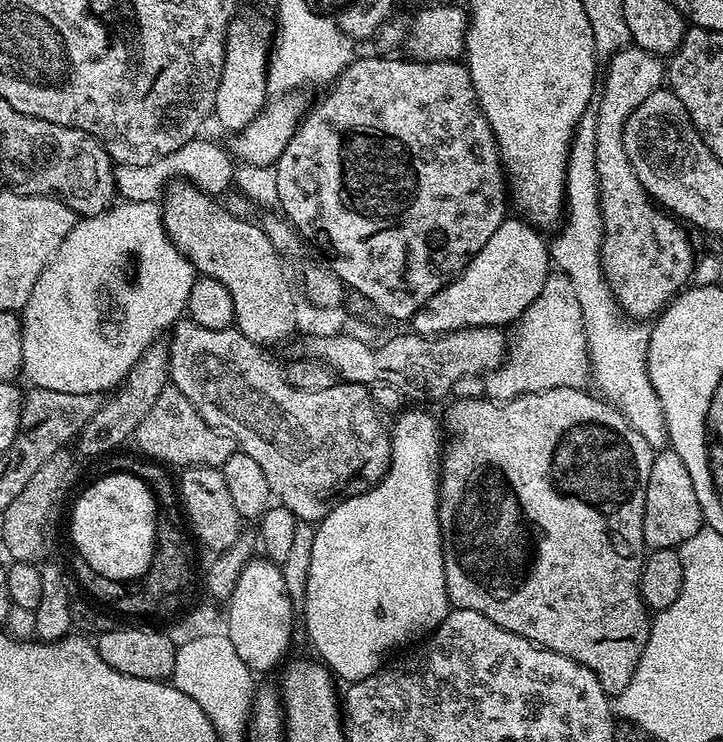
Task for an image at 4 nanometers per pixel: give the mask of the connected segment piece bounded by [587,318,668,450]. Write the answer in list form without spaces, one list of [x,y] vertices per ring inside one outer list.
[[[602,318],[587,325],[588,359],[590,376],[600,389],[599,395],[617,410],[646,438],[653,449],[665,447],[668,429],[664,427],[664,411],[658,402],[658,394],[648,377],[648,332],[643,327],[629,324],[618,326],[615,322],[606,322]]]

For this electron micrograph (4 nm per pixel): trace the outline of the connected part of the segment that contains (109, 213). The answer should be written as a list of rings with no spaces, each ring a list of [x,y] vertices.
[[[127,201],[113,203],[112,207],[97,216],[85,216],[77,219],[76,224],[66,234],[62,246],[52,256],[52,261],[38,274],[38,282],[34,282],[34,290],[30,290],[30,298],[19,313],[22,330],[22,376],[34,388],[46,390],[62,390],[62,394],[90,394],[91,392],[107,393],[120,385],[128,371],[142,358],[142,354],[151,344],[157,343],[159,332],[171,329],[185,315],[190,298],[190,290],[198,279],[198,273],[192,263],[173,246],[172,240],[164,229],[164,213],[157,201]]]

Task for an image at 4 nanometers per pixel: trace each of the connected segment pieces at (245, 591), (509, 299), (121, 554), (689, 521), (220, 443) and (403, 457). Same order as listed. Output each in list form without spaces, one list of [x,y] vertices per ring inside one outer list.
[[[253,558],[240,572],[233,596],[226,601],[228,628],[226,635],[234,642],[238,658],[253,673],[268,672],[288,652],[292,640],[292,608],[294,602],[286,594],[280,565],[267,558]]]
[[[505,218],[460,275],[412,315],[410,327],[415,335],[431,338],[463,328],[508,326],[519,320],[530,302],[542,294],[542,286],[550,275],[549,241],[544,241],[527,220],[512,219]]]
[[[116,471],[111,474],[104,474],[101,480],[96,480],[80,497],[76,500],[76,505],[72,508],[72,544],[75,555],[81,556],[85,559],[87,565],[91,569],[96,570],[98,574],[102,574],[105,578],[119,580],[121,582],[133,582],[139,581],[141,578],[148,575],[148,567],[152,565],[152,555],[156,551],[156,521],[158,519],[158,505],[156,503],[156,497],[152,495],[152,489],[144,483],[143,480],[139,480],[136,475],[131,471]]]
[[[660,450],[652,457],[650,482],[646,486],[646,510],[642,518],[642,534],[649,549],[679,549],[698,530],[705,527],[702,506],[698,506],[698,494],[694,494],[694,482],[686,470],[686,462],[671,450]]]
[[[169,386],[158,394],[158,402],[154,402],[150,414],[138,422],[138,430],[134,437],[137,444],[145,452],[147,459],[159,462],[161,465],[180,464],[181,469],[192,465],[223,469],[226,458],[230,458],[238,450],[238,445],[233,436],[208,424],[198,414],[198,410],[175,386]]]
[[[423,407],[413,408],[413,412],[401,411],[395,417],[396,425],[391,425],[392,467],[388,473],[373,488],[335,504],[328,517],[315,525],[310,578],[306,578],[306,598],[302,602],[304,628],[324,667],[344,682],[377,672],[385,663],[384,655],[395,644],[411,645],[427,637],[450,611],[438,518],[442,424],[423,412]]]

